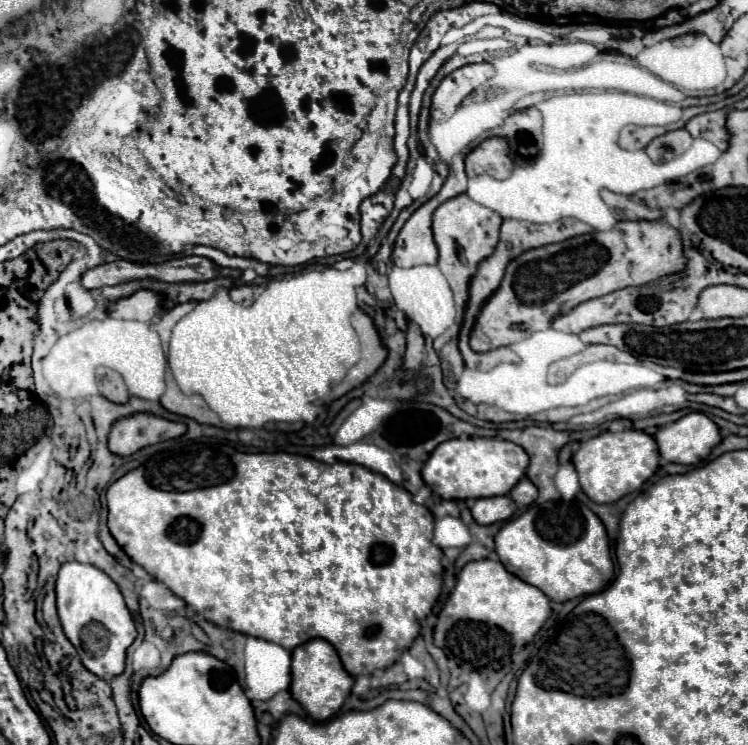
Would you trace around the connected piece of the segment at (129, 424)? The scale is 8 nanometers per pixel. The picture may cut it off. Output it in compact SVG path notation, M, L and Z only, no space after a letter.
M138 413L128 419L120 419L112 425L112 431L108 437L108 449L114 455L128 457L140 451L142 447L176 439L184 433L186 433L184 423L166 421L148 413Z

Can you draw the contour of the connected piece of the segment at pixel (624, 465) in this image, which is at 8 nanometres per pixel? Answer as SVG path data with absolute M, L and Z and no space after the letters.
M618 431L602 433L580 443L572 463L580 475L582 491L596 503L614 503L620 497L640 489L658 471L658 445L644 431Z

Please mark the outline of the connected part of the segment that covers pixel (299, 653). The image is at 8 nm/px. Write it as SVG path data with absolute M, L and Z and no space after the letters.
M310 639L292 651L292 697L308 711L314 721L330 719L350 695L354 677L348 675L340 663L336 649L324 639Z

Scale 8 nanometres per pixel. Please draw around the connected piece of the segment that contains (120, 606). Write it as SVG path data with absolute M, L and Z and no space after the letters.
M64 563L56 581L56 609L64 635L76 647L82 665L100 679L124 673L126 649L136 639L132 615L116 583L100 569L84 563Z

